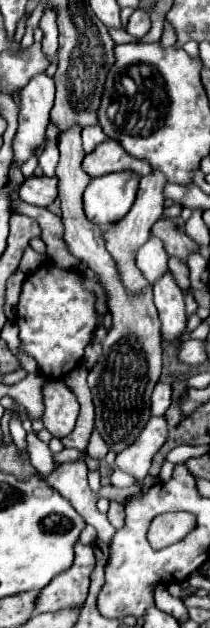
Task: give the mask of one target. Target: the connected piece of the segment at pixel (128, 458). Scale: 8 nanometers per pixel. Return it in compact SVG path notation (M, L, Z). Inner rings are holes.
M150 417L144 431L136 437L132 447L126 447L116 455L116 467L134 475L136 479L144 479L148 475L152 457L164 445L168 435L168 425L164 417Z

